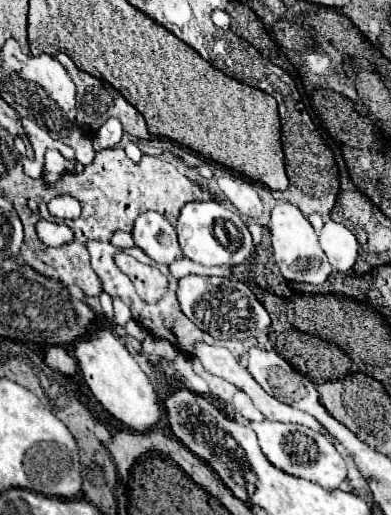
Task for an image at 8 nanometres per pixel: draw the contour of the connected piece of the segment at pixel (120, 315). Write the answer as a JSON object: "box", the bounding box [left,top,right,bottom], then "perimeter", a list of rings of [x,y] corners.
{"box":[113,299,131,325],"perimeter":[[[113,299],[113,307],[115,307],[115,321],[119,325],[125,325],[131,319],[131,309],[121,299]]]}

